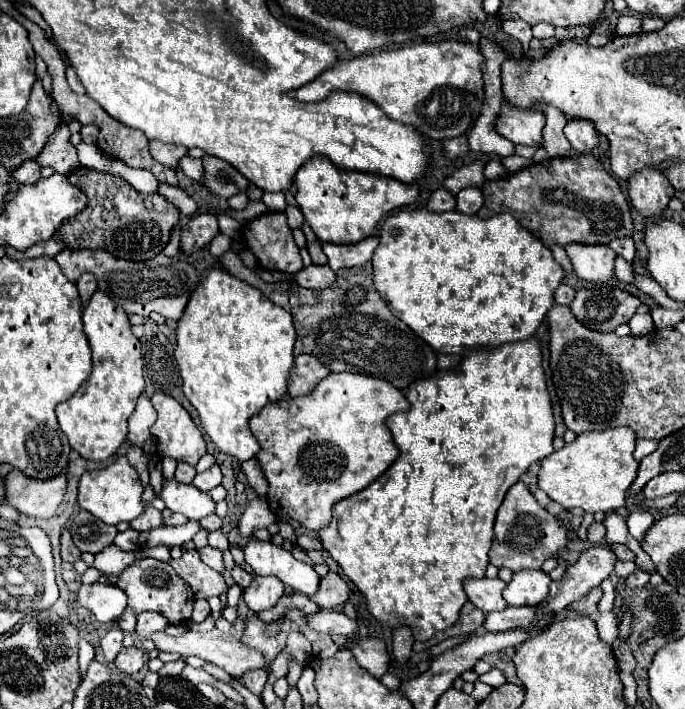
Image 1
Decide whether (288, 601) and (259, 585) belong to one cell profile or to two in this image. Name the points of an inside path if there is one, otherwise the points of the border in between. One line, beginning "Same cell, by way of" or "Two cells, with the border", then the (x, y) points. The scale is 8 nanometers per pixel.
Two cells, with the border (256, 614), (261, 613), (262, 611), (268, 610), (269, 608), (275, 606), (275, 604), (285, 594)

